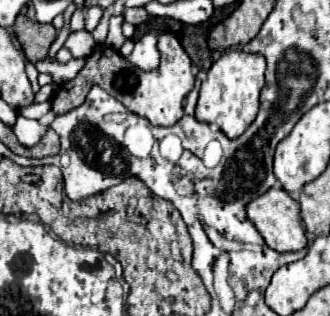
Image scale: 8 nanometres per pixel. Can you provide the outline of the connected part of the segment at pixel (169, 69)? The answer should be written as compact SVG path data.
M161 33L157 39L157 49L161 53L159 67L153 71L143 71L143 69L129 65L121 57L119 51L115 51L107 45L95 47L93 53L89 55L85 67L77 73L77 77L63 83L57 89L55 97L51 99L53 111L57 115L63 115L63 113L79 107L85 101L89 89L93 85L101 85L101 89L105 89L109 95L113 95L117 101L121 101L127 109L149 119L151 125L163 125L163 127L175 125L183 117L183 99L187 97L187 93L193 89L193 83L195 83L195 77L191 73L191 59L173 33Z

